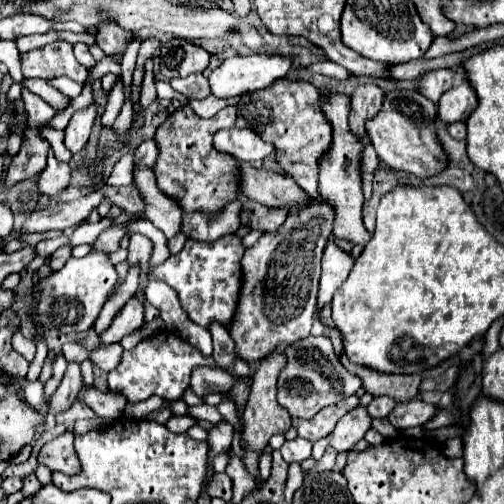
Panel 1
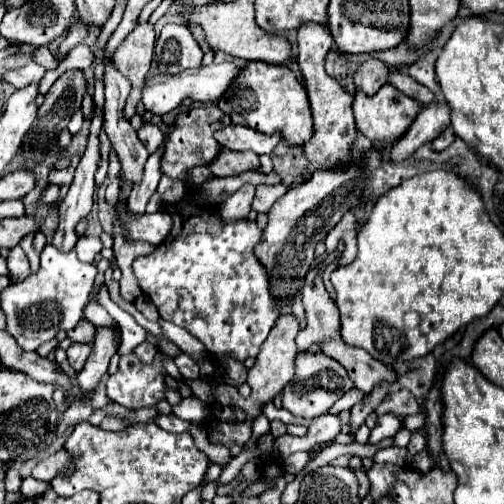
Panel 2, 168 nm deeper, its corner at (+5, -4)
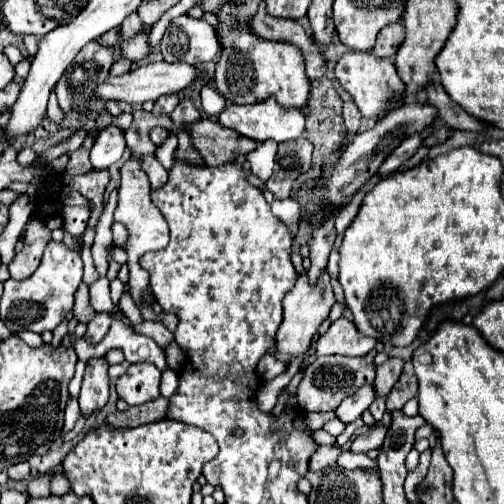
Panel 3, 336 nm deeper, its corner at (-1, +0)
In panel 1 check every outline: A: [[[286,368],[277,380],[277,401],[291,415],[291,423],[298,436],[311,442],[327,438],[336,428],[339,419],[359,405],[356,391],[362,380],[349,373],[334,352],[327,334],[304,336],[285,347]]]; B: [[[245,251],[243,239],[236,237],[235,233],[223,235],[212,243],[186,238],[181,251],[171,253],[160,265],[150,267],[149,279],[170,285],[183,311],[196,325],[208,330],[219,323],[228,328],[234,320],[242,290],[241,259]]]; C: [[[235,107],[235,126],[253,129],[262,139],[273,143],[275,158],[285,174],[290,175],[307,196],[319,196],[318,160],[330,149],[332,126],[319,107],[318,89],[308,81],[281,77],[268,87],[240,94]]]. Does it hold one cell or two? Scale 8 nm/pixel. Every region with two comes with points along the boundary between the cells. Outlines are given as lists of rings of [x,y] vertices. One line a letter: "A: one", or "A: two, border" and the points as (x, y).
A: two, border (354, 394), (324, 406), (310, 418), (297, 416), (291, 418)
B: one
C: one

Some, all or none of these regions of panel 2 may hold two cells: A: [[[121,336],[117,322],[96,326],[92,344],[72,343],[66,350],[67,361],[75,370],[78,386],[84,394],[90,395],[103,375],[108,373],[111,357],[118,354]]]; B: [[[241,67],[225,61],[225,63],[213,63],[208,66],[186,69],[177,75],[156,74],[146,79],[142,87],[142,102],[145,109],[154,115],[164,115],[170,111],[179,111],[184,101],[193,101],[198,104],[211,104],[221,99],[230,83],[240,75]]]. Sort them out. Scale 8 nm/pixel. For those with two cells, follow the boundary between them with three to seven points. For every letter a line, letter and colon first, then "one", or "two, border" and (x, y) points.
A: two, border (92, 344), (90, 352), (77, 374)
B: one

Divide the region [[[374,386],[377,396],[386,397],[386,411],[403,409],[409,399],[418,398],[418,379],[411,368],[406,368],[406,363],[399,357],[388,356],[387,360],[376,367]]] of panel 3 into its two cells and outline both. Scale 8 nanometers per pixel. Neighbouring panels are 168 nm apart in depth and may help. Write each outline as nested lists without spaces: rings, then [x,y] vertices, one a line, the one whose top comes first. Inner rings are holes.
[[[388,356],[387,360],[376,367],[376,377],[374,386],[377,391],[377,396],[386,397],[395,386],[400,375],[404,372],[406,363],[399,357]]]
[[[405,368],[395,386],[386,395],[386,411],[403,409],[413,397],[418,398],[418,379],[411,368]]]

